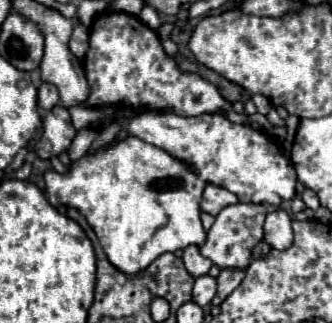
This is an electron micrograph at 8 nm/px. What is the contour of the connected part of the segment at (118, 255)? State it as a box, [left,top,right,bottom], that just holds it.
[45,137,205,275]

